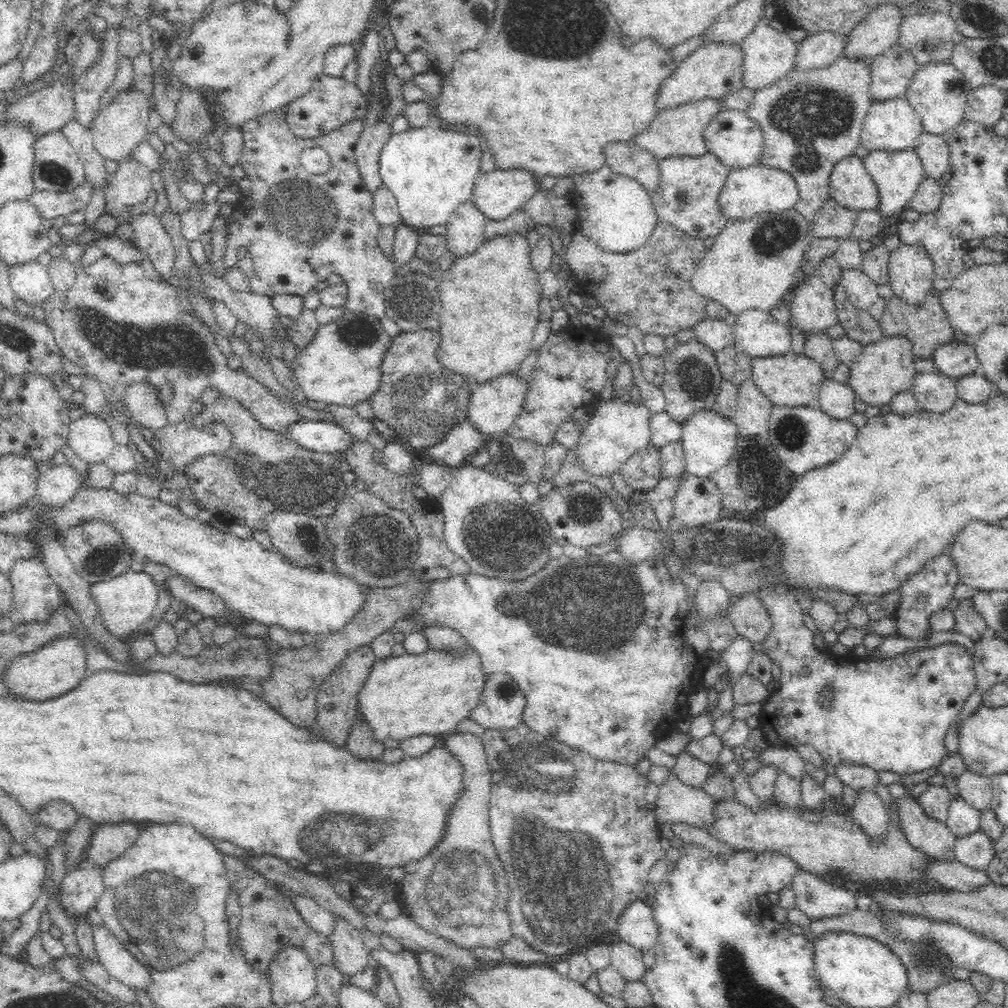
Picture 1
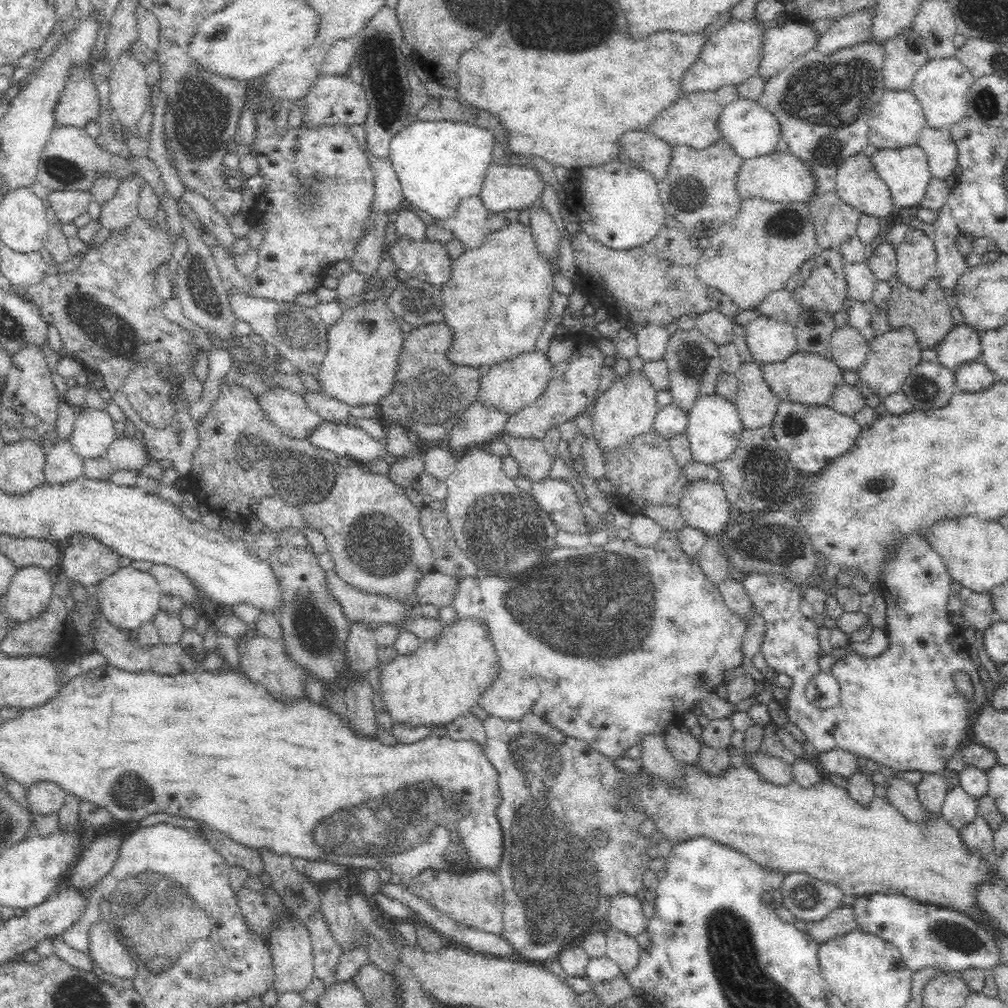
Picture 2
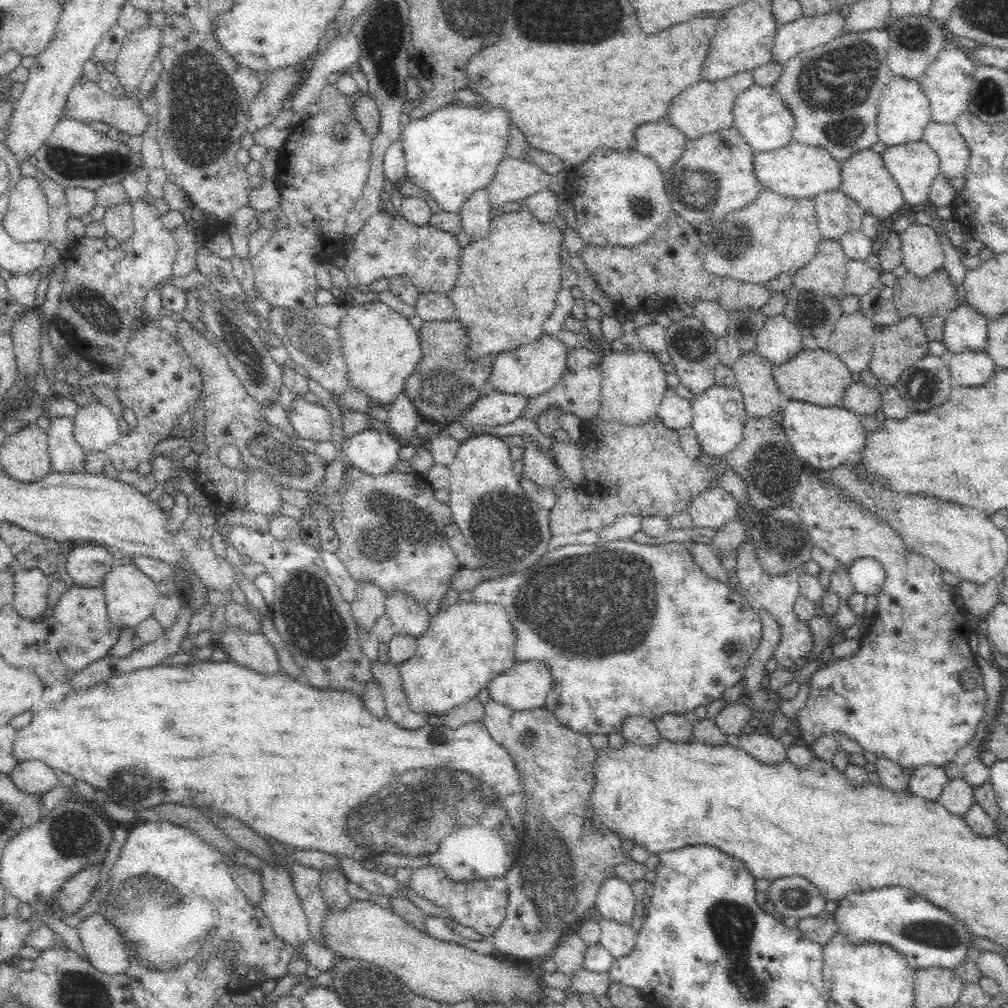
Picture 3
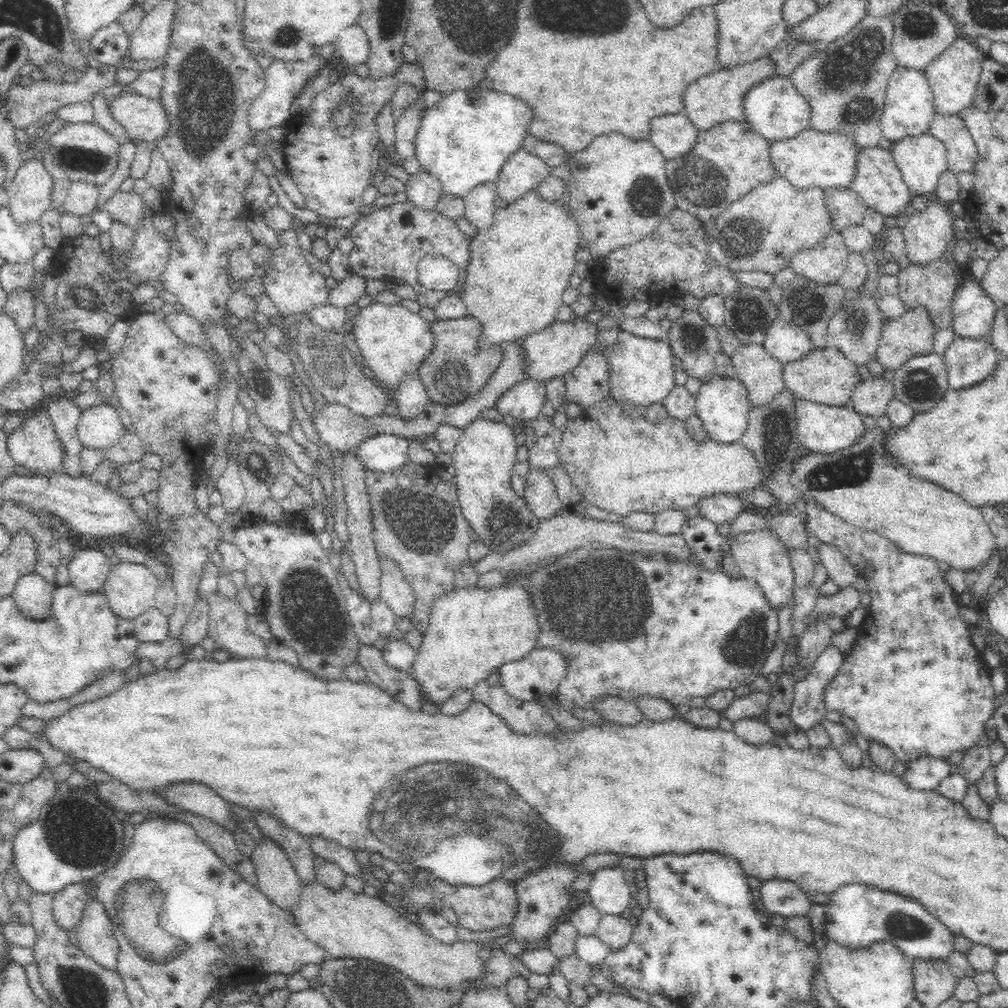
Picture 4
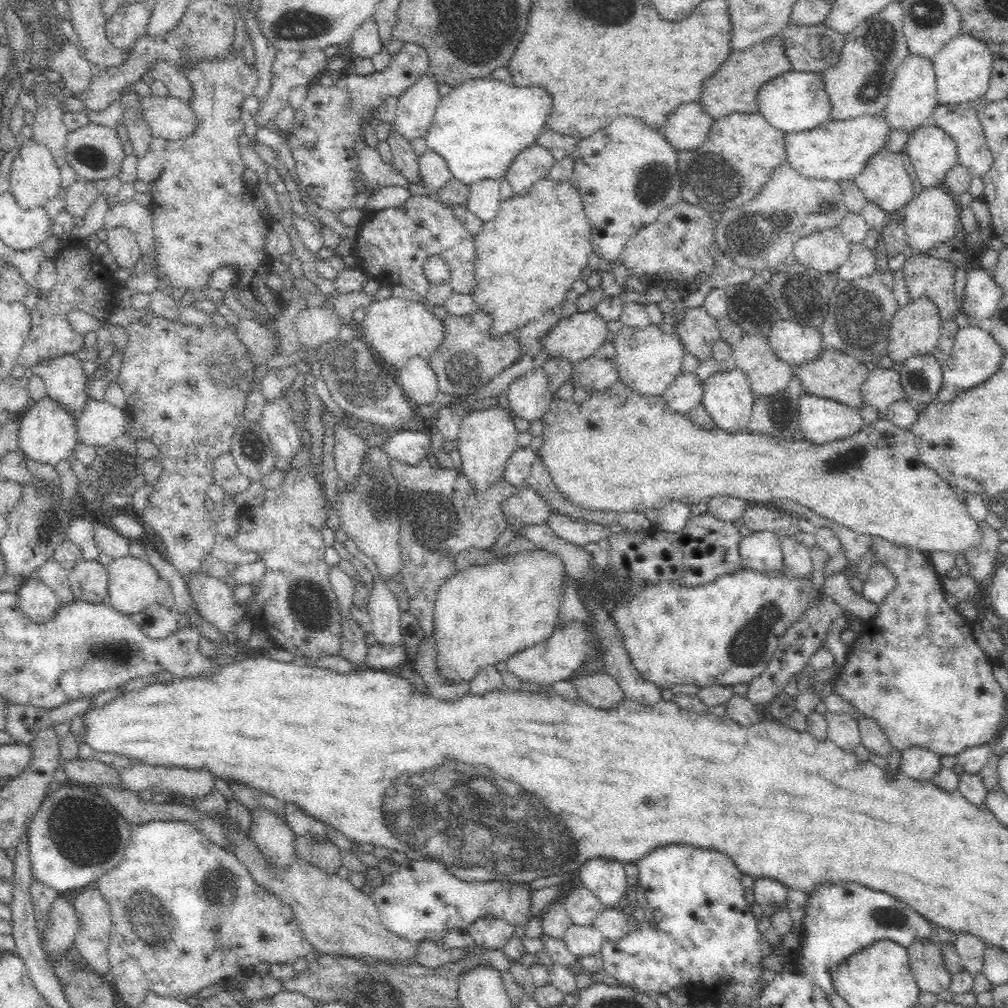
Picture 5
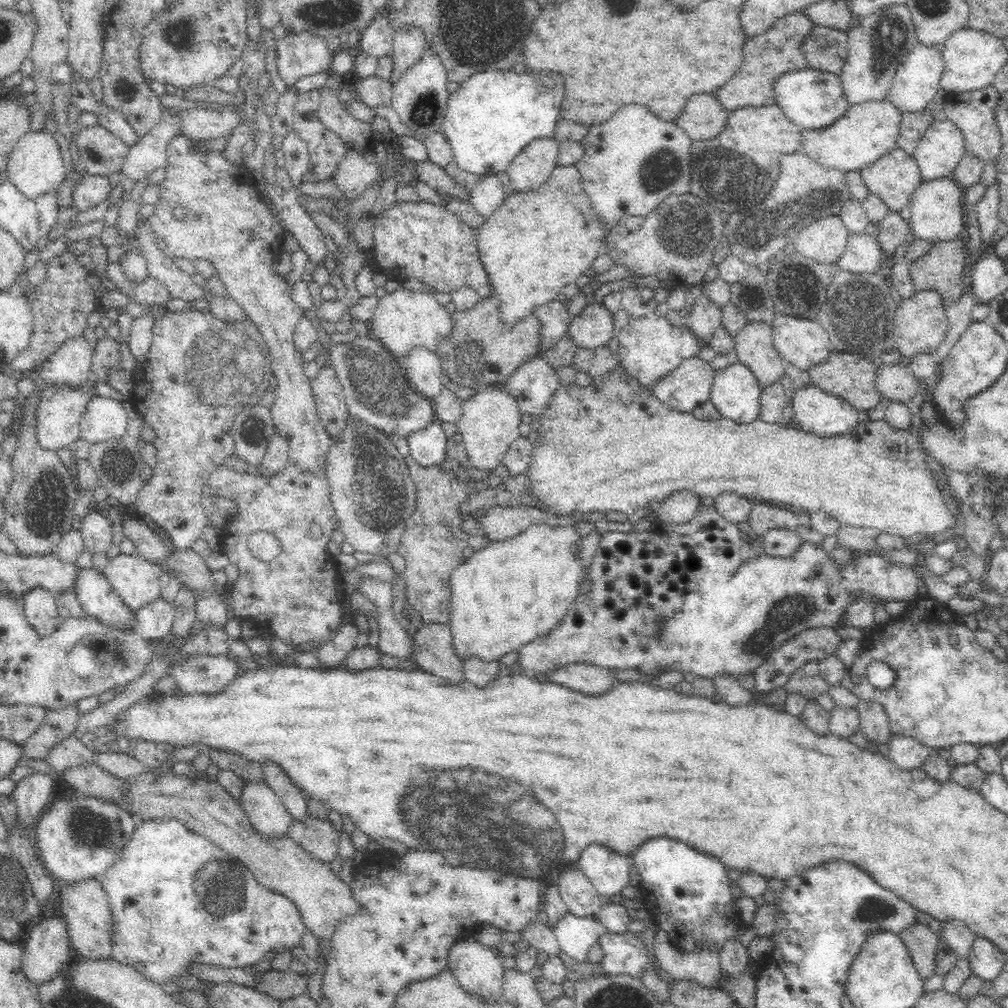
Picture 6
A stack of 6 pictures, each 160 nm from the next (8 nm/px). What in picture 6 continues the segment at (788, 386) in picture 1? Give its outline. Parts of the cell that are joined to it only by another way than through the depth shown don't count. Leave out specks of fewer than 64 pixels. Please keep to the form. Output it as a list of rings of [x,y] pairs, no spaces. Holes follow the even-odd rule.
[[[833,350],[826,362],[813,366],[810,370],[811,382],[847,400],[857,411],[872,410],[883,401],[884,396],[876,386],[876,375],[879,367],[873,359],[864,356]]]

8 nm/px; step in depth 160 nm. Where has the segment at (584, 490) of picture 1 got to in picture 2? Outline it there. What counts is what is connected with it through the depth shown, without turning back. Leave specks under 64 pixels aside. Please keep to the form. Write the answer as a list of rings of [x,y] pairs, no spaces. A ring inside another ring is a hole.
[[[546,477],[542,481],[532,481],[529,494],[532,495],[532,498],[540,506],[540,510],[546,512],[559,528],[571,533],[574,533],[574,530],[575,533],[580,533],[578,532],[578,528],[580,528],[581,521],[584,520],[584,517],[582,517],[583,514],[578,506],[575,491],[568,481],[550,477]]]

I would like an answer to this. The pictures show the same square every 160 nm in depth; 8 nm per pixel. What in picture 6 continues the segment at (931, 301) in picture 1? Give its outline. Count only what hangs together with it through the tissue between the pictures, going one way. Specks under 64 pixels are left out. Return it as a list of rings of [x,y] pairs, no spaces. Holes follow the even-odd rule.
[[[962,231],[953,238],[953,240],[934,240],[930,242],[932,248],[918,258],[915,262],[910,263],[909,271],[914,279],[916,292],[926,290],[926,288],[935,288],[943,298],[944,304],[951,305],[962,298],[964,294],[964,267],[967,265],[966,257],[969,256],[966,242],[968,242],[966,231]]]

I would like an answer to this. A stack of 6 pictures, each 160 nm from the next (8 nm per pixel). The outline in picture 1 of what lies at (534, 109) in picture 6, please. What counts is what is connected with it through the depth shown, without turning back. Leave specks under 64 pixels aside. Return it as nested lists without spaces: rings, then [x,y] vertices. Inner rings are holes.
[[[439,124],[414,126],[392,133],[380,155],[381,181],[396,194],[403,222],[426,229],[446,225],[456,208],[474,194],[484,148],[480,138],[466,132],[444,130]]]

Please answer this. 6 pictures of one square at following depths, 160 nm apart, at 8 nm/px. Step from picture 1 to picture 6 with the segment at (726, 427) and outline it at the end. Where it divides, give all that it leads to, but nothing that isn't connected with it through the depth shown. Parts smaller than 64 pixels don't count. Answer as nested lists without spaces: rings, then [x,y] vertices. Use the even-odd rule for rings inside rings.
[[[738,361],[715,372],[709,399],[722,417],[752,422],[761,413],[762,389],[752,369]]]

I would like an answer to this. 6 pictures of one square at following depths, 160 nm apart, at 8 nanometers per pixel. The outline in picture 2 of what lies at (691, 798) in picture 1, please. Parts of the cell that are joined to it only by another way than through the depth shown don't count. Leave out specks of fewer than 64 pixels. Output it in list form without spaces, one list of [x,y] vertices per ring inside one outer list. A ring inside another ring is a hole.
[[[647,733],[638,744],[642,748],[641,766],[650,774],[672,778],[676,774],[676,761],[660,733]]]

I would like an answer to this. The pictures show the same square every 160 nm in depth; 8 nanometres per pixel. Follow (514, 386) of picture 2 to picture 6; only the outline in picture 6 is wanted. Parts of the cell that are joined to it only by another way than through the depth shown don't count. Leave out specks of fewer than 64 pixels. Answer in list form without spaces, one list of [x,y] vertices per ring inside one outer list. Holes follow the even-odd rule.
[[[595,299],[587,302],[581,313],[576,317],[568,334],[574,337],[577,346],[584,348],[606,347],[618,334],[614,316],[602,300]]]

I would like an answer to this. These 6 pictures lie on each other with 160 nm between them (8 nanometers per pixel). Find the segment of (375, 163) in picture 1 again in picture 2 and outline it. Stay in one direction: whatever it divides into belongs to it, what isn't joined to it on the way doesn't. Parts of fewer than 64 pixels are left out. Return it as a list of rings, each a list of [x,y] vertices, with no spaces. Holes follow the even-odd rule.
[[[386,4],[381,6],[364,24],[364,28],[352,36],[351,41],[355,46],[355,65],[360,66],[363,72],[362,85],[369,102],[369,113],[364,124],[365,138],[375,155],[388,156],[392,137],[406,126],[404,119],[412,102],[405,64],[407,56],[400,49],[406,42],[397,10]]]

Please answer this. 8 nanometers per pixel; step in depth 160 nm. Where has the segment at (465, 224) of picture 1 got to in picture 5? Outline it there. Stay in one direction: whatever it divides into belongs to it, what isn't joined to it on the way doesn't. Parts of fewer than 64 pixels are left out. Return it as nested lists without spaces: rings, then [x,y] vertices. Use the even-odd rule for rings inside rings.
[[[483,179],[472,183],[467,206],[482,221],[494,219],[502,203],[498,179]]]

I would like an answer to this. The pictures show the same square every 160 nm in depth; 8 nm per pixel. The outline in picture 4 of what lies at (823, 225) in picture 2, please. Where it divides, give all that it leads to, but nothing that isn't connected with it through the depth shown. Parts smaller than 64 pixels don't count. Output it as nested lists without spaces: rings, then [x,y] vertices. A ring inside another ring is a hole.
[[[851,187],[826,189],[826,205],[832,217],[833,231],[842,231],[848,224],[863,223],[867,207],[864,200]]]

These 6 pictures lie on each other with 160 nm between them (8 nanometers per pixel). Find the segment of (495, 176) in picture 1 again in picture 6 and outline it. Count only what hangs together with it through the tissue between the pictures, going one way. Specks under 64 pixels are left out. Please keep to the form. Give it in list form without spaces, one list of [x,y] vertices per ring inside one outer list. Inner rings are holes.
[[[553,137],[531,140],[506,166],[510,177],[508,192],[525,192],[536,189],[550,179],[557,165],[559,141]]]

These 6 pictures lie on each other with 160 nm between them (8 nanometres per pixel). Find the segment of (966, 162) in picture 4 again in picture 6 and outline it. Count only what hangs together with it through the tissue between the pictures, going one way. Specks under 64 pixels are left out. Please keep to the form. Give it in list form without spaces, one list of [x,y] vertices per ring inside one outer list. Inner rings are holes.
[[[992,84],[978,90],[944,93],[940,98],[939,110],[941,115],[956,123],[956,126],[964,133],[967,150],[983,158],[986,163],[994,162],[1000,154],[1003,143],[1001,126],[997,119],[997,108],[1003,104],[1000,95],[1001,92],[996,90],[996,87]]]

